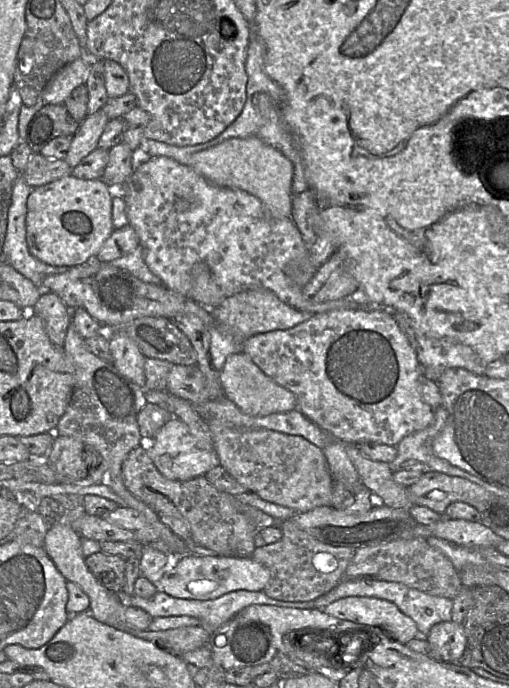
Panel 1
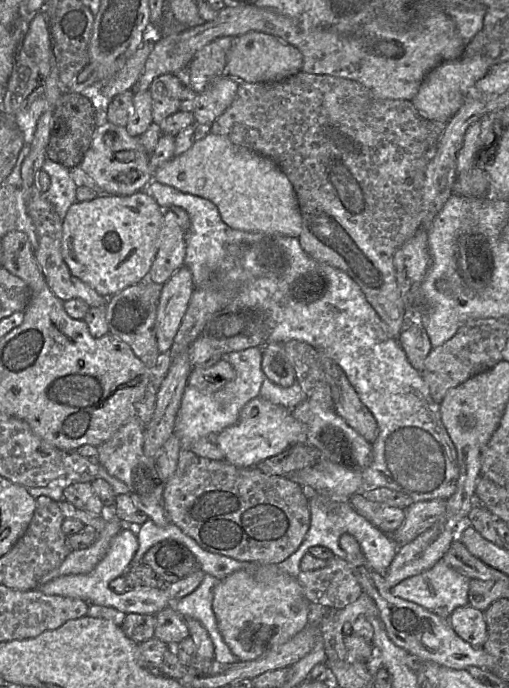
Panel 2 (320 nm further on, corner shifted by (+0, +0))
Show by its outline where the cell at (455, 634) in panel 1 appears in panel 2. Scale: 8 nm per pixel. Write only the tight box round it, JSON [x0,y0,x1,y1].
[448,605,487,647]

